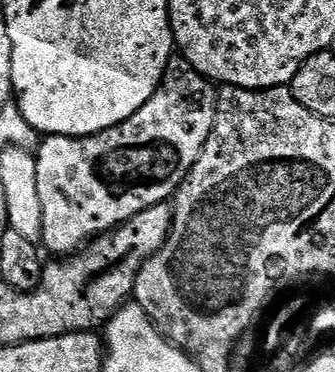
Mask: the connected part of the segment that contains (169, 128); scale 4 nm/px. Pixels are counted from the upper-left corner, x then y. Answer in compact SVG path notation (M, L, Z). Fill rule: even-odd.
M174 56L168 61L164 81L154 92L154 96L150 96L150 100L146 100L146 104L142 104L142 108L138 108L138 112L134 116L130 116L130 120L126 120L109 130L104 130L100 134L87 134L85 138L67 138L61 134L45 137L35 151L36 167L38 168L38 196L42 200L43 249L47 253L49 250L52 256L71 256L87 246L92 239L99 238L102 234L110 234L113 230L123 226L125 222L132 221L134 215L146 212L146 208L168 202L186 180L190 168L194 168L198 156L202 156L202 152L206 148L206 140L210 140L210 132L216 123L217 97L218 90L211 78L202 77L184 58Z

